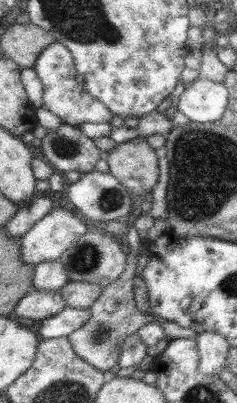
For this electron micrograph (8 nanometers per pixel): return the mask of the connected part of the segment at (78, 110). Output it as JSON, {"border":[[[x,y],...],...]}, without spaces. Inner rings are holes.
{"border":[[[55,41],[49,45],[41,55],[34,68],[44,86],[43,106],[54,112],[65,124],[80,127],[85,122],[106,123],[113,120],[113,111],[103,101],[87,92],[84,83],[77,82],[77,66],[70,48]]]}

